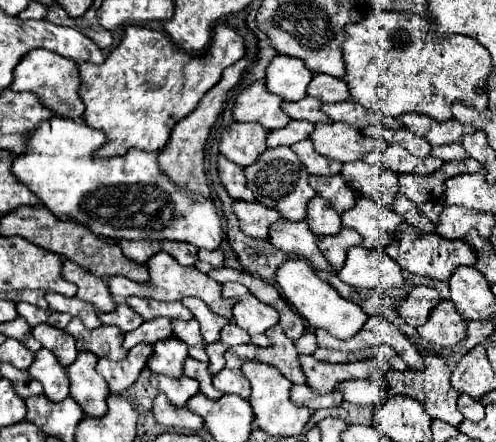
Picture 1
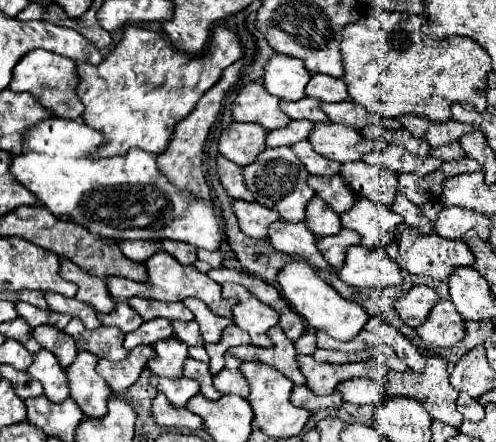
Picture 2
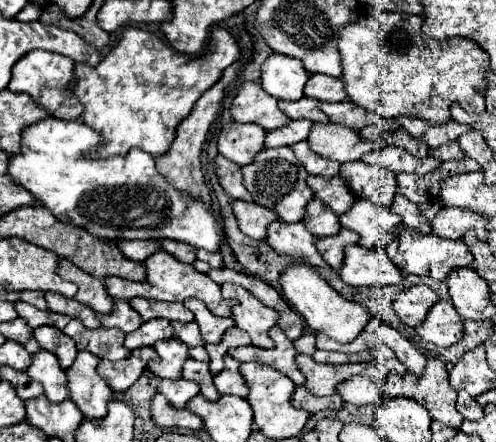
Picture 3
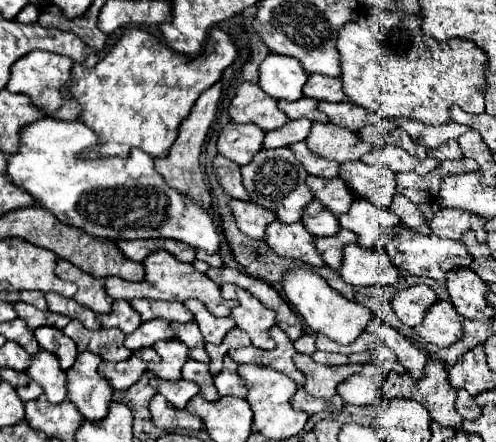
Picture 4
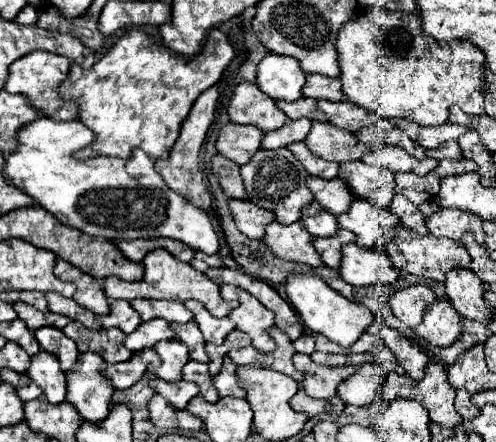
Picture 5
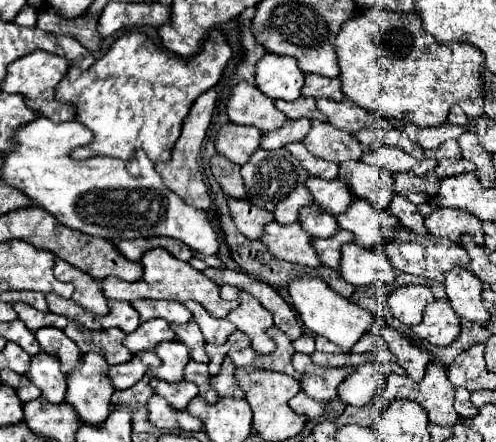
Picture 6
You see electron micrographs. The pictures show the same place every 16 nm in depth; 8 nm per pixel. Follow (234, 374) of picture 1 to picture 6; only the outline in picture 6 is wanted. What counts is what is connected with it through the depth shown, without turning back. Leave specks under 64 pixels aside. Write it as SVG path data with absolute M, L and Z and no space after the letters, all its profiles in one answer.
M228 356L224 358L222 362L222 368L220 368L220 374L212 378L212 388L216 390L216 394L220 398L242 398L244 392L240 392L236 388L236 378L234 378L234 364L232 360L228 360Z

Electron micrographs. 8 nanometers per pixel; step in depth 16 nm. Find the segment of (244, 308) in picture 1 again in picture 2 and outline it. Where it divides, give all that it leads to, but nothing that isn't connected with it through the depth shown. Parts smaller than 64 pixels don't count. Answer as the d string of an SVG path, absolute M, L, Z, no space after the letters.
M226 284L222 294L238 300L238 304L232 308L232 320L238 328L250 334L252 344L260 348L272 348L274 344L266 336L266 332L278 324L276 310L268 308L266 304L256 300L246 288L236 286L236 284Z

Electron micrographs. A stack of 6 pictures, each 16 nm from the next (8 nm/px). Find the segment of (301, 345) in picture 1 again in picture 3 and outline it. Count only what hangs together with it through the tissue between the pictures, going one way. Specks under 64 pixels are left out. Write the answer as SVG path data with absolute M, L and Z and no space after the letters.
M306 332L306 334L302 334L302 336L300 336L300 338L294 342L294 348L296 348L300 354L312 354L312 352L316 350L314 342L316 342L314 334Z

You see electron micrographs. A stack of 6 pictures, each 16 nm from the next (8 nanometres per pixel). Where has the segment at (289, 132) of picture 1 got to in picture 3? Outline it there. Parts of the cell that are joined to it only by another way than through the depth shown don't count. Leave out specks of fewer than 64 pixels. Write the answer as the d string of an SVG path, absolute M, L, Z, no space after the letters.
M290 120L284 128L272 130L266 134L264 148L280 148L280 146L292 146L300 140L306 140L310 134L312 122L310 120Z

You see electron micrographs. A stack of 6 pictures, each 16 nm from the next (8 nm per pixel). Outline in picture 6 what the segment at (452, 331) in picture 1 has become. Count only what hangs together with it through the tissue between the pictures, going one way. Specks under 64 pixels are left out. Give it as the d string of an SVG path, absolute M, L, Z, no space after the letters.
M446 300L432 302L424 308L424 318L418 326L412 326L412 332L434 346L448 346L460 334L460 318L454 316Z

